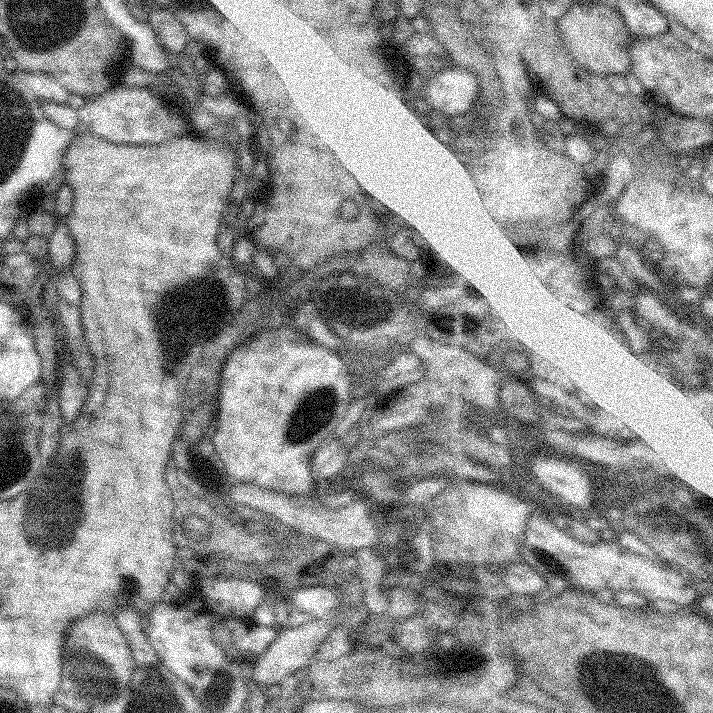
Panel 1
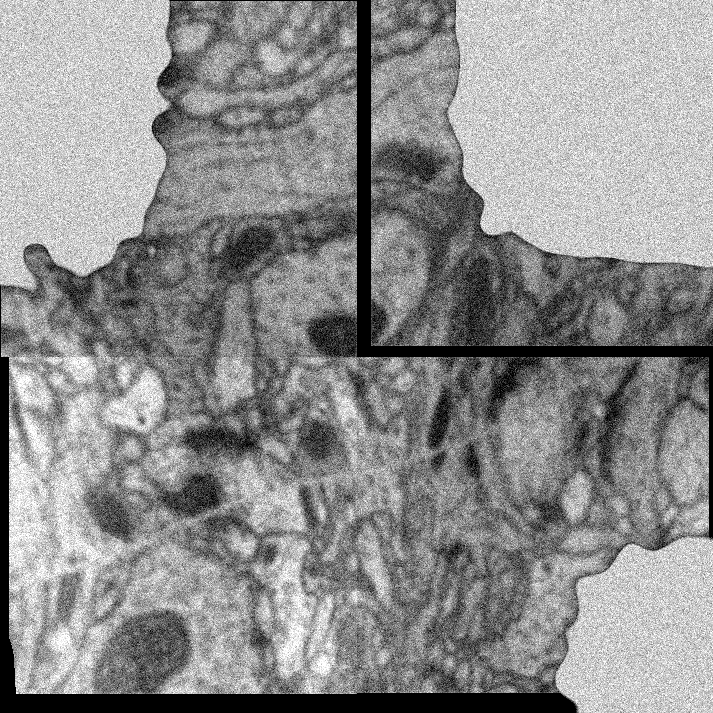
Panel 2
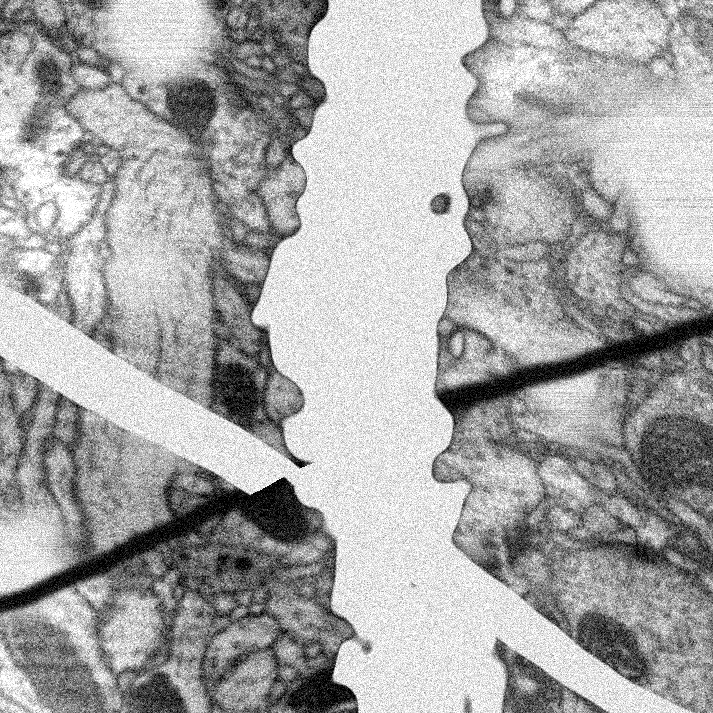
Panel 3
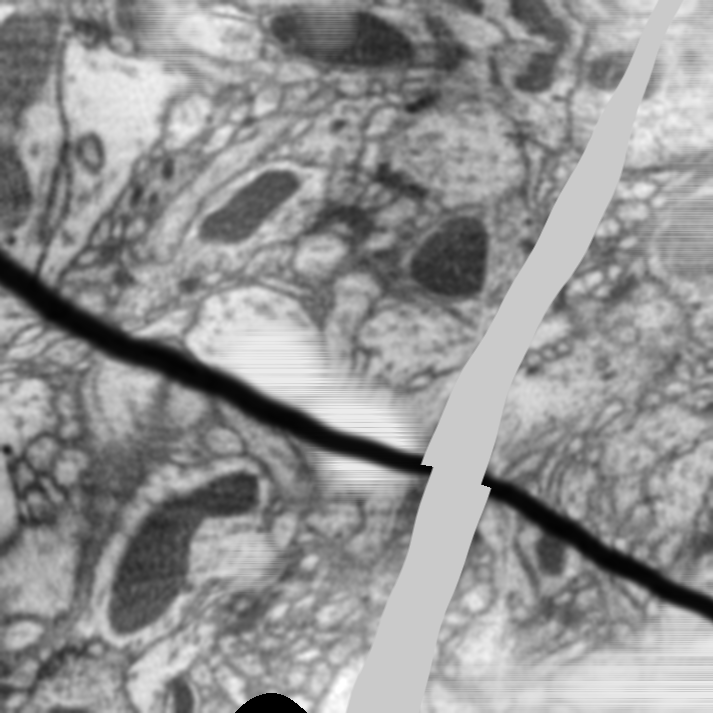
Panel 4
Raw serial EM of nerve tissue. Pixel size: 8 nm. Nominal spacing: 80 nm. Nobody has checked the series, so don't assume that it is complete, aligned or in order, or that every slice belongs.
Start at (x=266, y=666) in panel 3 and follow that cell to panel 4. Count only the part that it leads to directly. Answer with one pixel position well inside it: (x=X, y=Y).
(x=220, y=37)

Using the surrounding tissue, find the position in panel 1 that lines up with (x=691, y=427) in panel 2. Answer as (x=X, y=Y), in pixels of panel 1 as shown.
(x=578, y=28)

